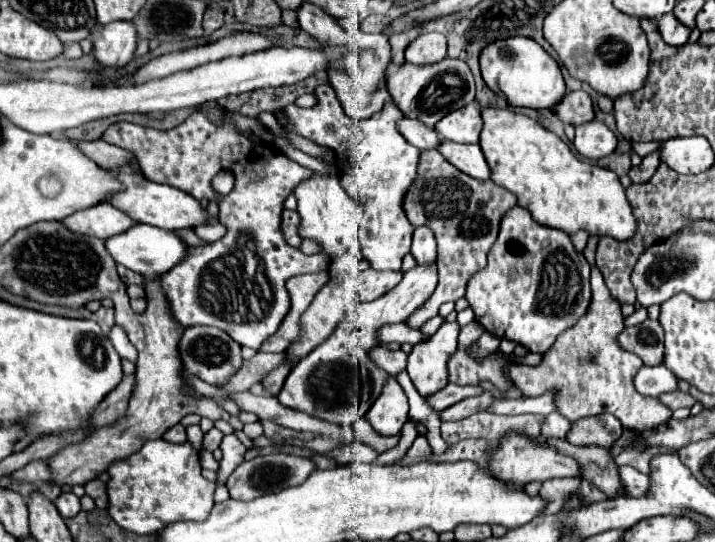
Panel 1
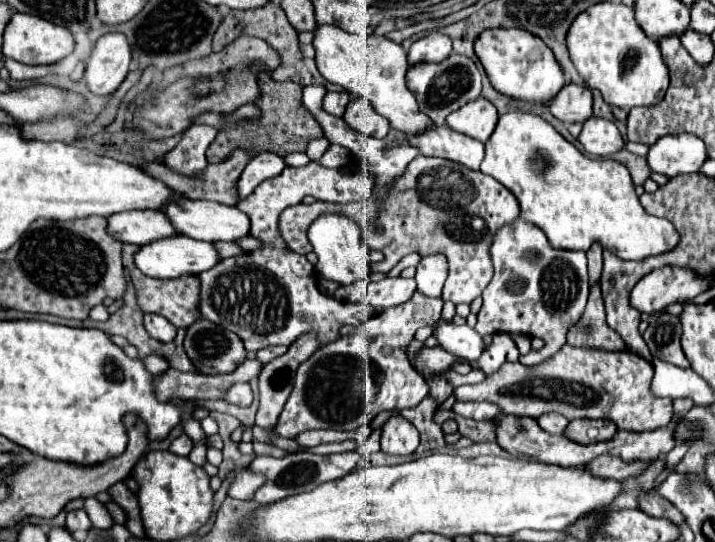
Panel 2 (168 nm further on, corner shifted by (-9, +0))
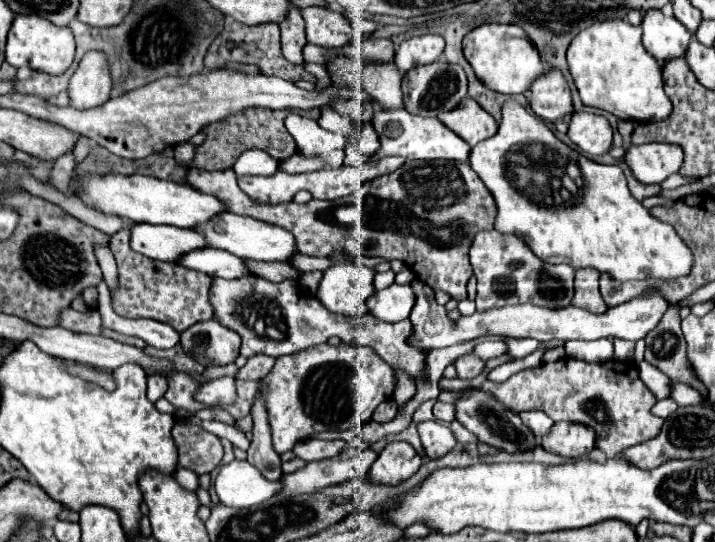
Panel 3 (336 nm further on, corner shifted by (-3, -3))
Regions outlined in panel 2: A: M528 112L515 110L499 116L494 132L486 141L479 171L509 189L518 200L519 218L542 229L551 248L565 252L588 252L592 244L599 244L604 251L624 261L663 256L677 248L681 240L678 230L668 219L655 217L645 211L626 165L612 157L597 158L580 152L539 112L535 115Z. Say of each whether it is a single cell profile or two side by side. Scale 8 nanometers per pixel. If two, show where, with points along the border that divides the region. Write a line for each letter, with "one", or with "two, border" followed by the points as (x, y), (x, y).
A: one

